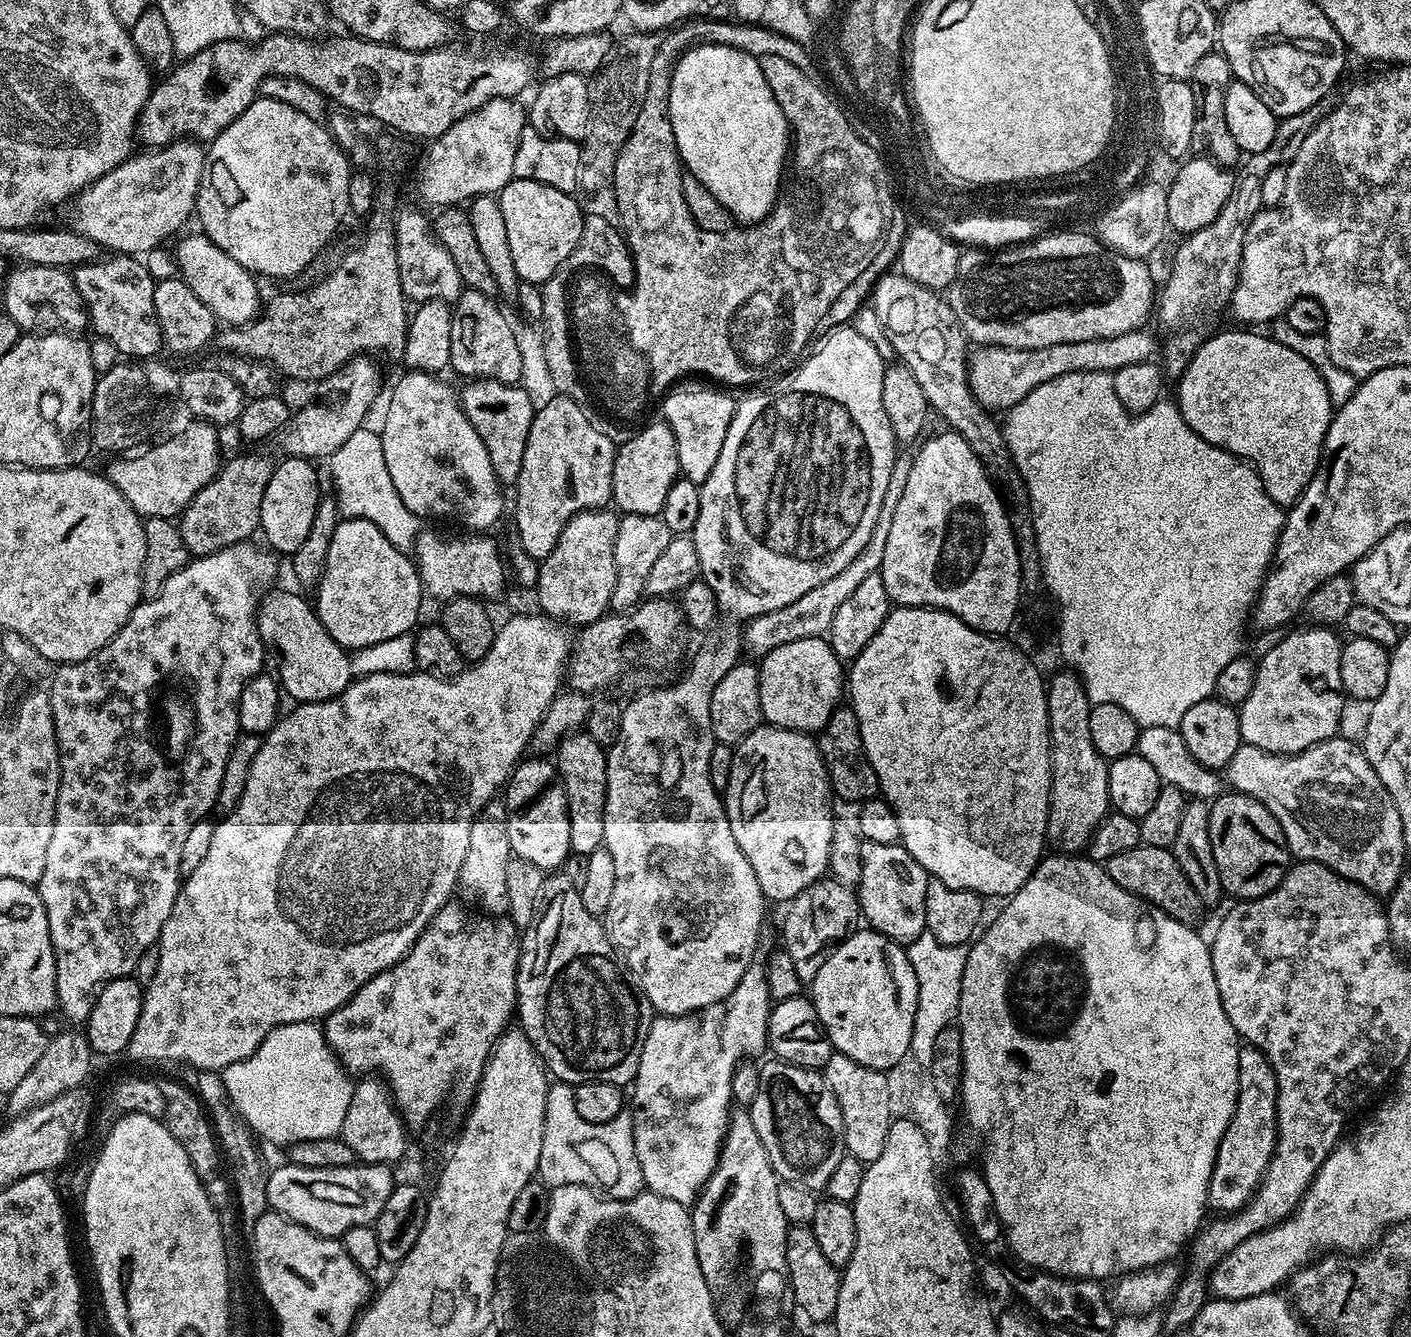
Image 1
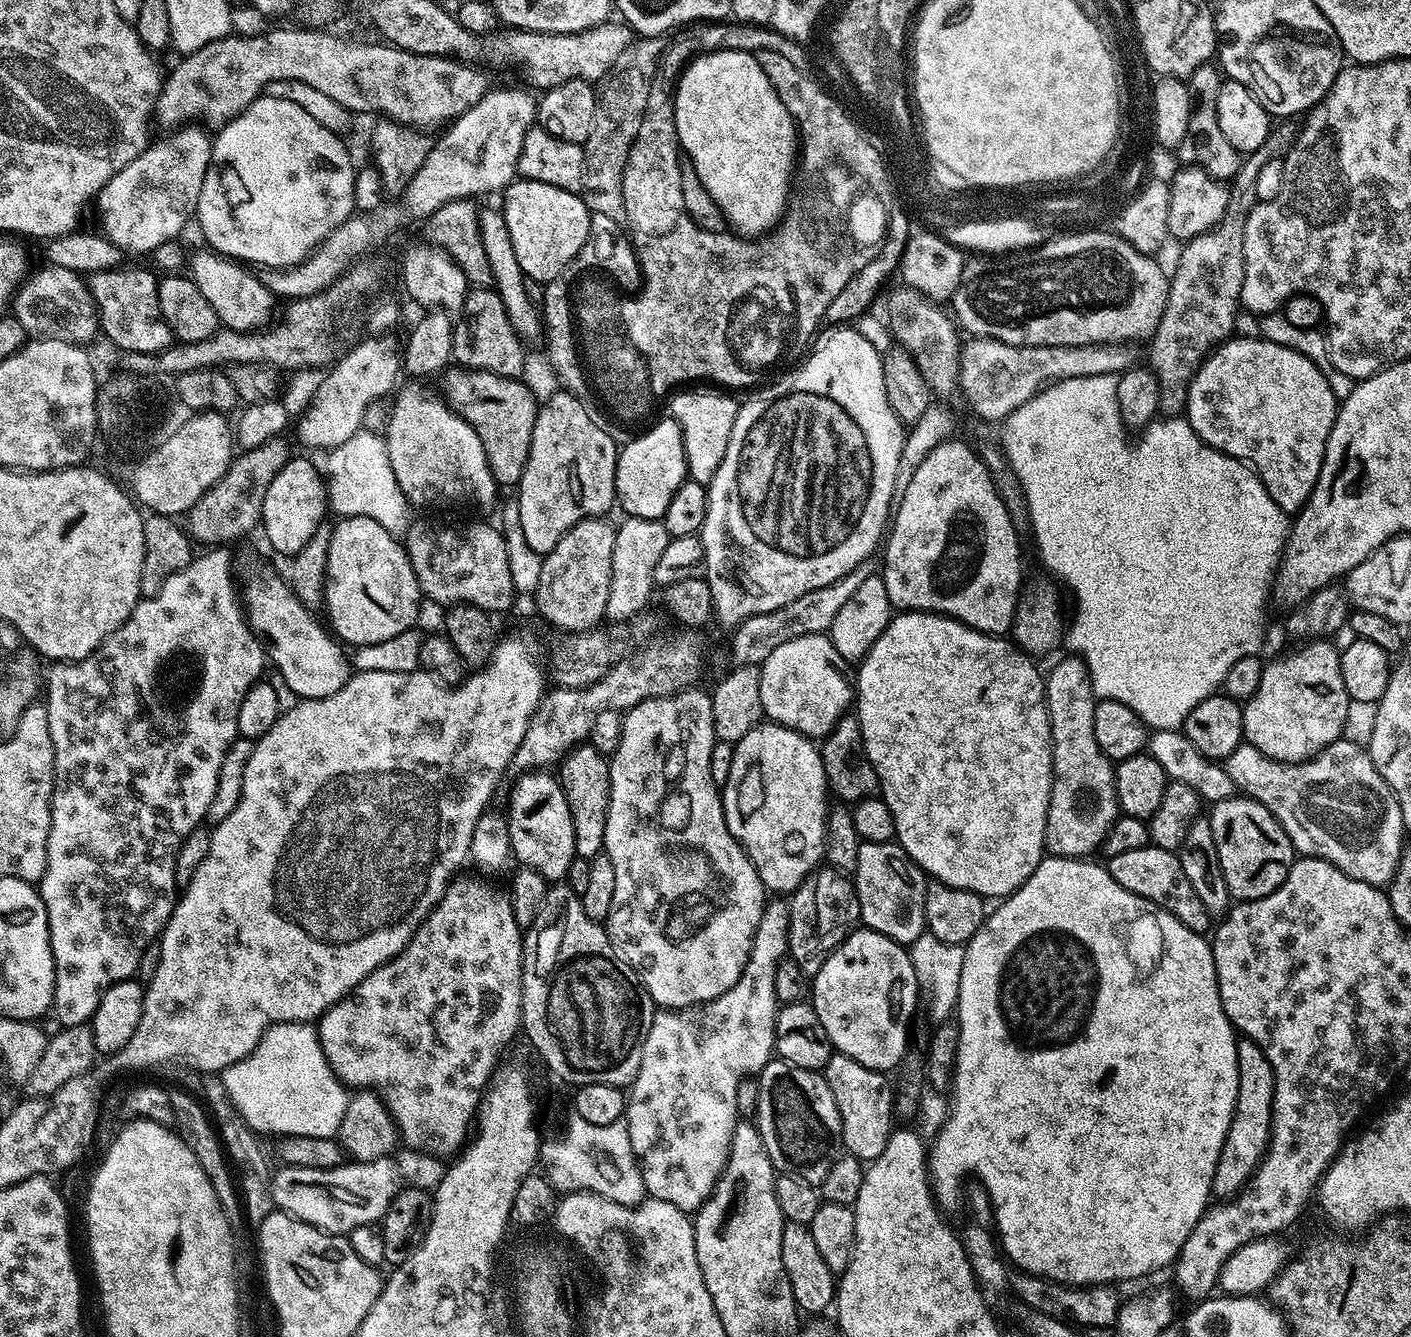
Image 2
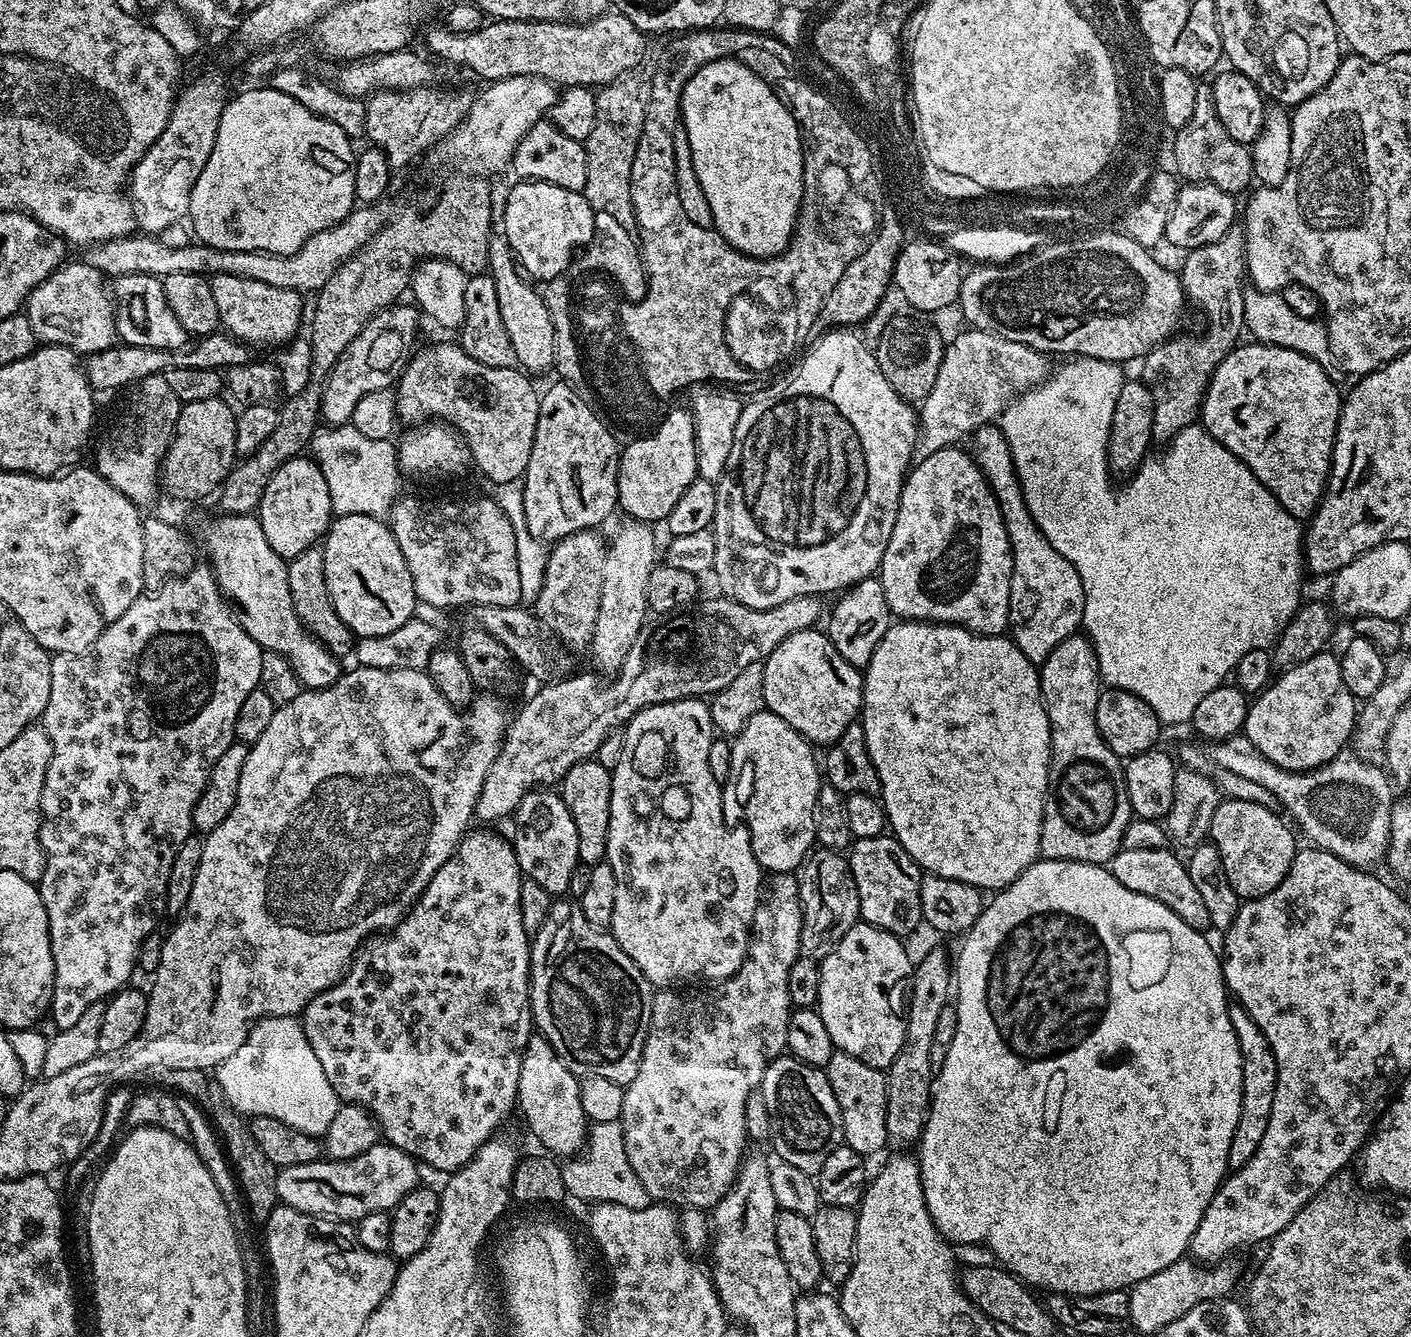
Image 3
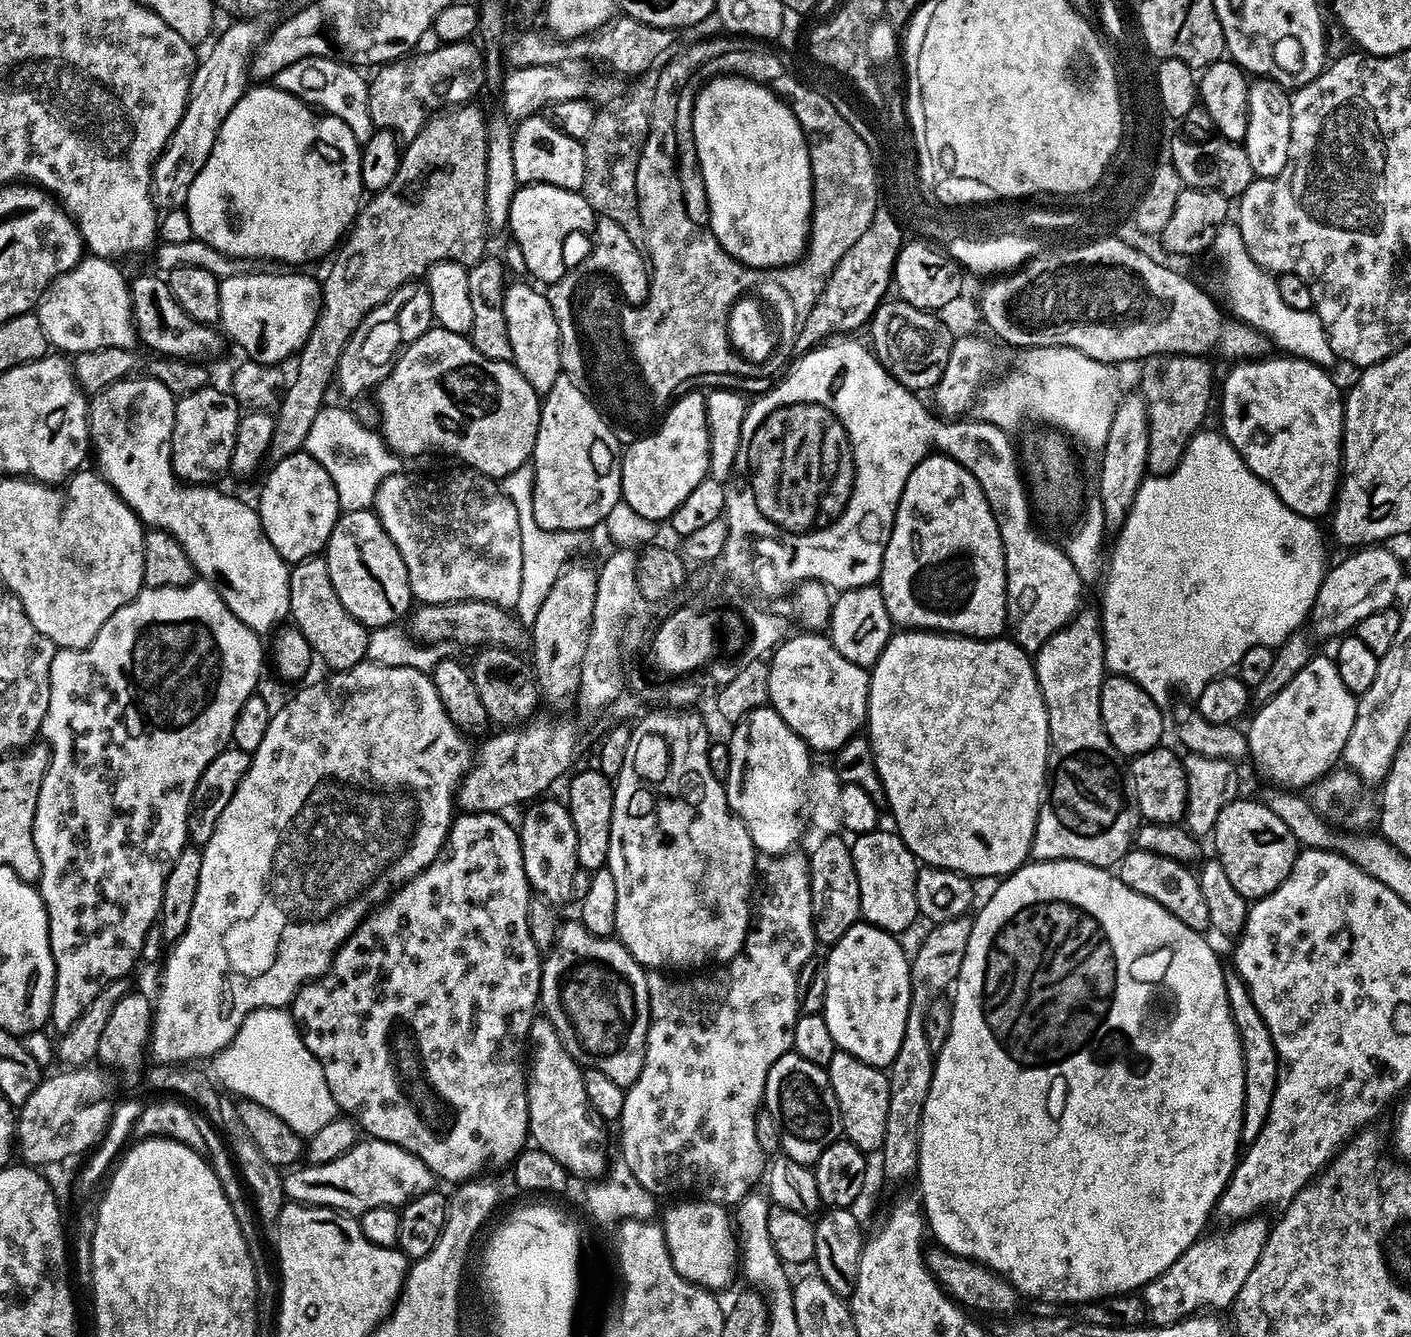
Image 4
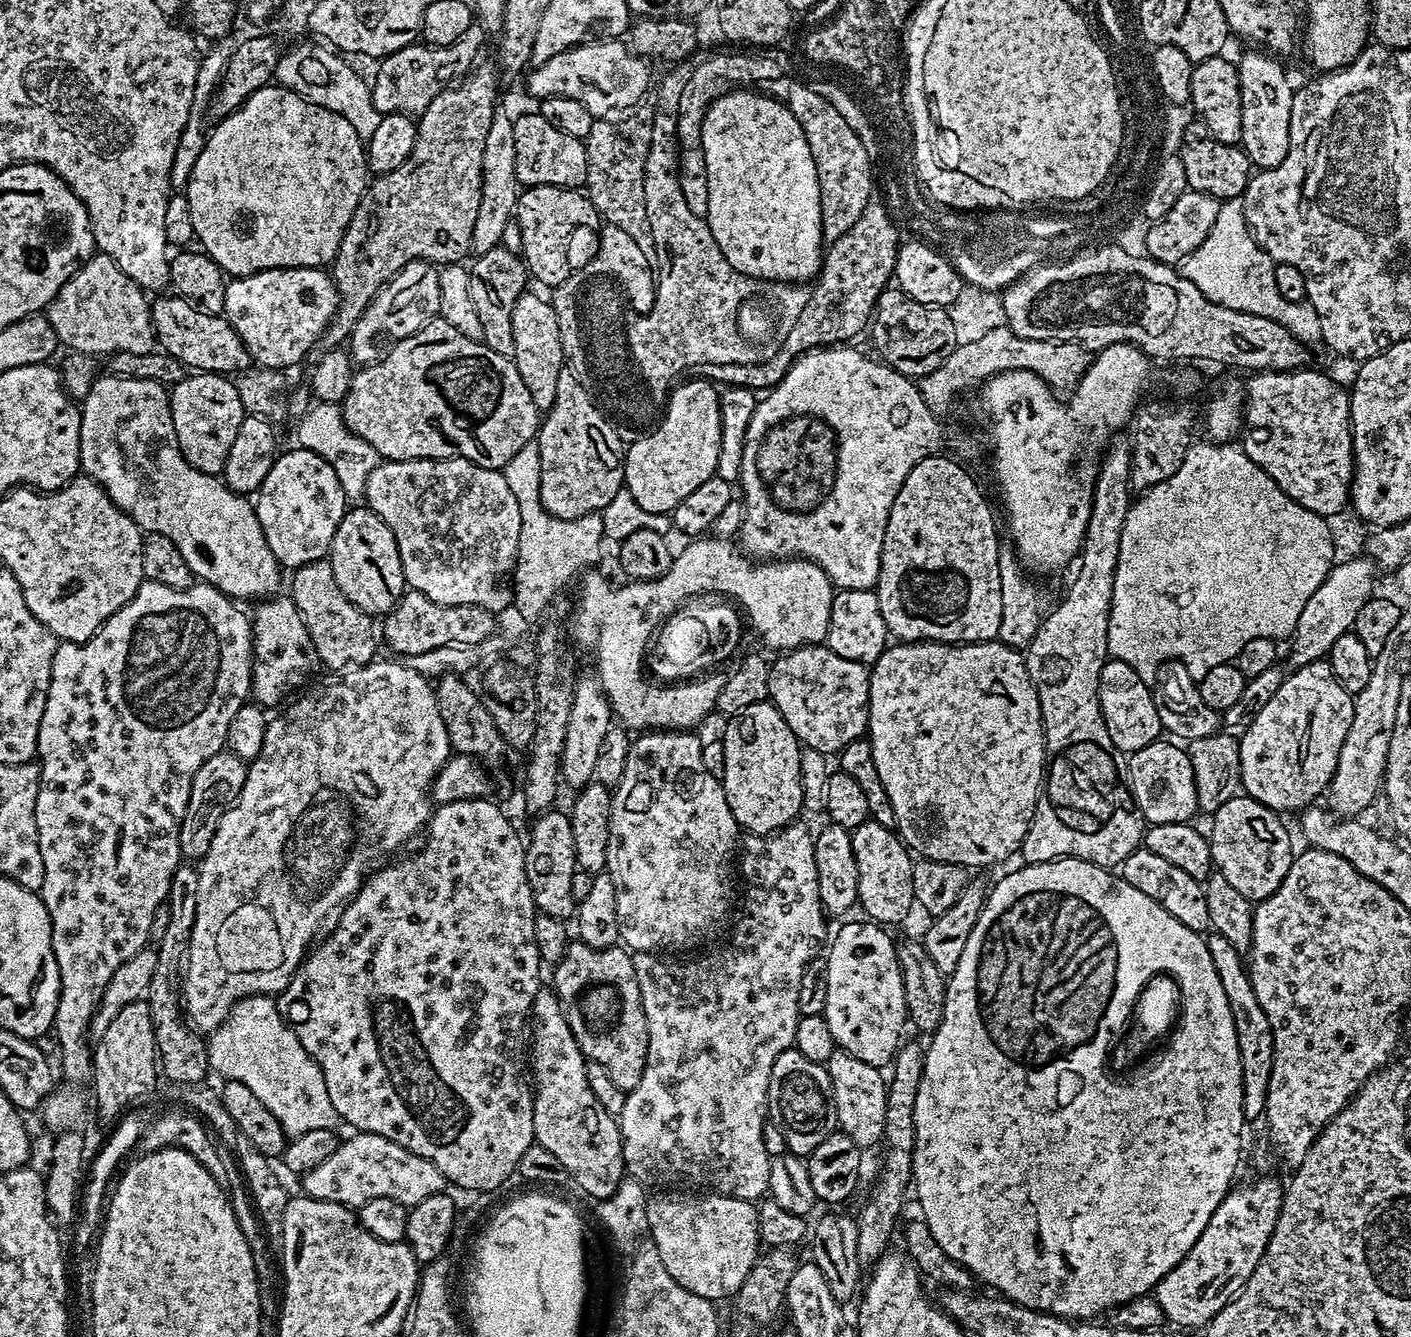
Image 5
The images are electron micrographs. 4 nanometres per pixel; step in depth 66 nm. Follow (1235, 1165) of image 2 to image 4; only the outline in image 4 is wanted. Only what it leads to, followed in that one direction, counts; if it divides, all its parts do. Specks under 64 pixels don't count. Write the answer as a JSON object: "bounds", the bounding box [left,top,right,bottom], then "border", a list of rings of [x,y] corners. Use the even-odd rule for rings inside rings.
{"bounds":[1224,970,1280,1145],"border":[[[1235,970],[1225,971],[1224,981],[1230,1014],[1240,1039],[1244,1059],[1244,1105],[1240,1138],[1245,1145],[1249,1145],[1258,1138],[1270,1114],[1270,1102],[1274,1102],[1274,1090],[1278,1086],[1280,1059],[1276,1053],[1274,1038],[1270,1038],[1270,1030],[1266,1030],[1266,1022],[1262,1022],[1262,1014],[1258,1014],[1258,1006],[1254,1006],[1254,998],[1250,998],[1250,990],[1246,990],[1246,982],[1242,982],[1242,978]]]}

